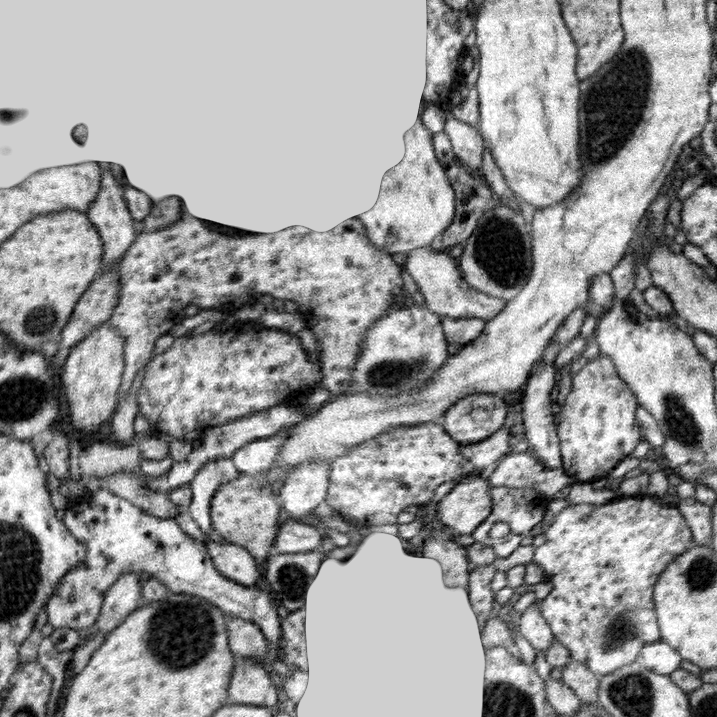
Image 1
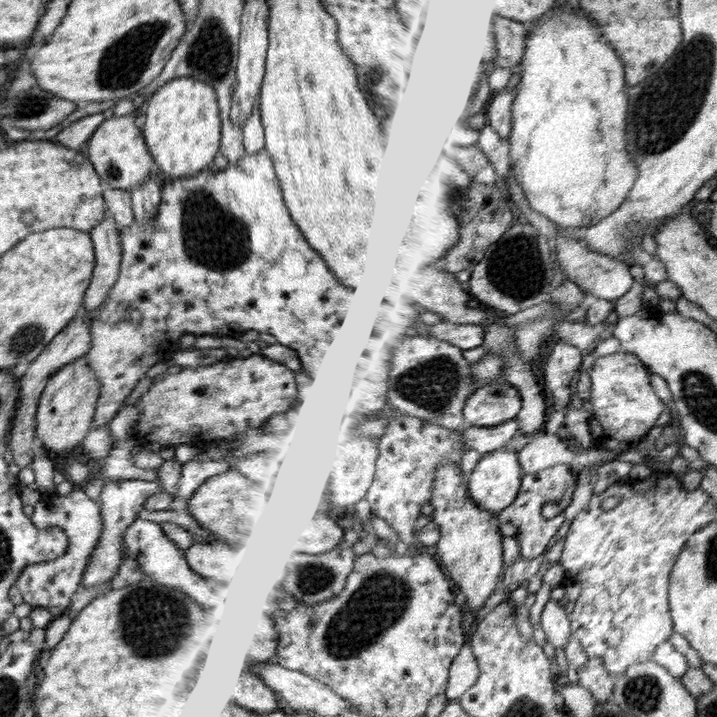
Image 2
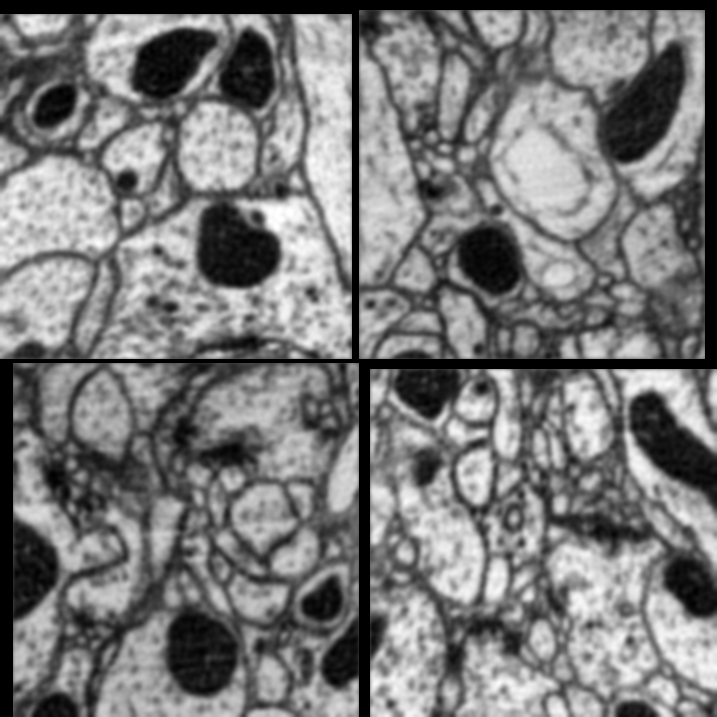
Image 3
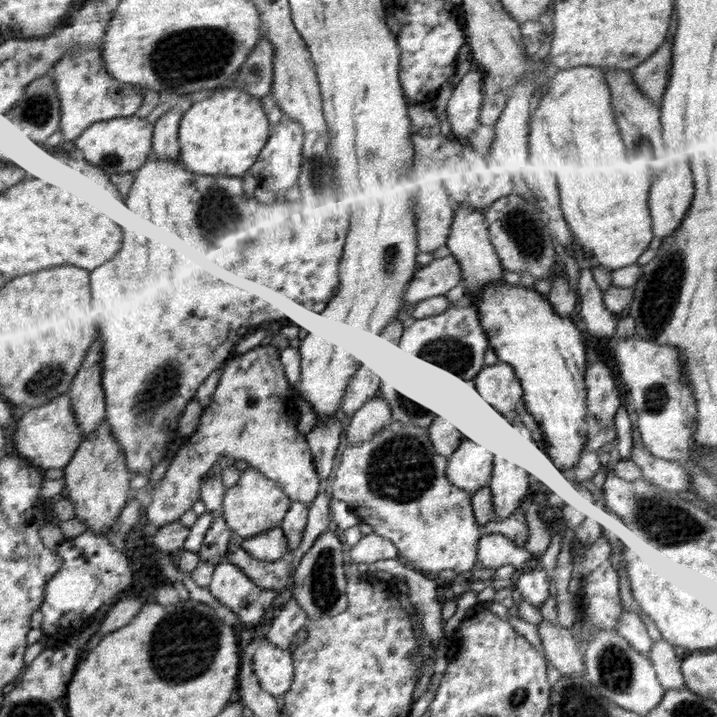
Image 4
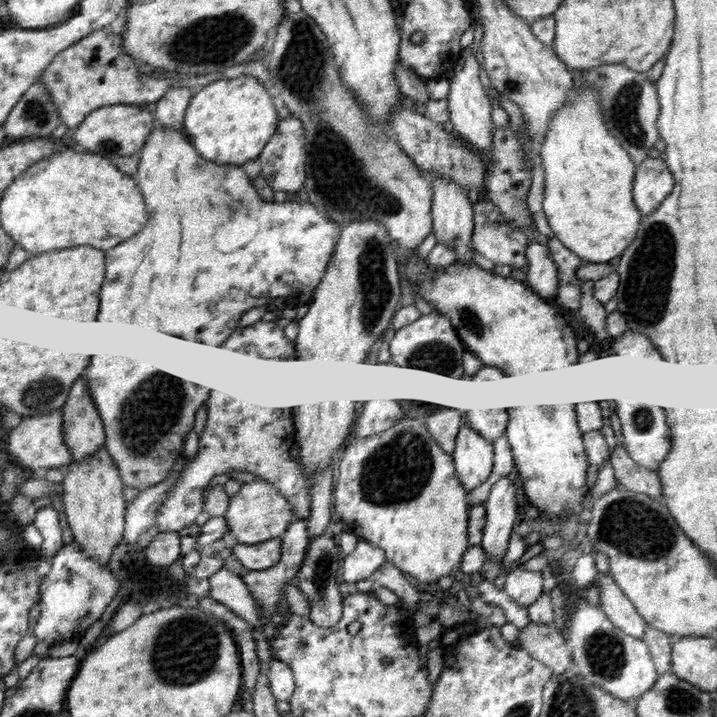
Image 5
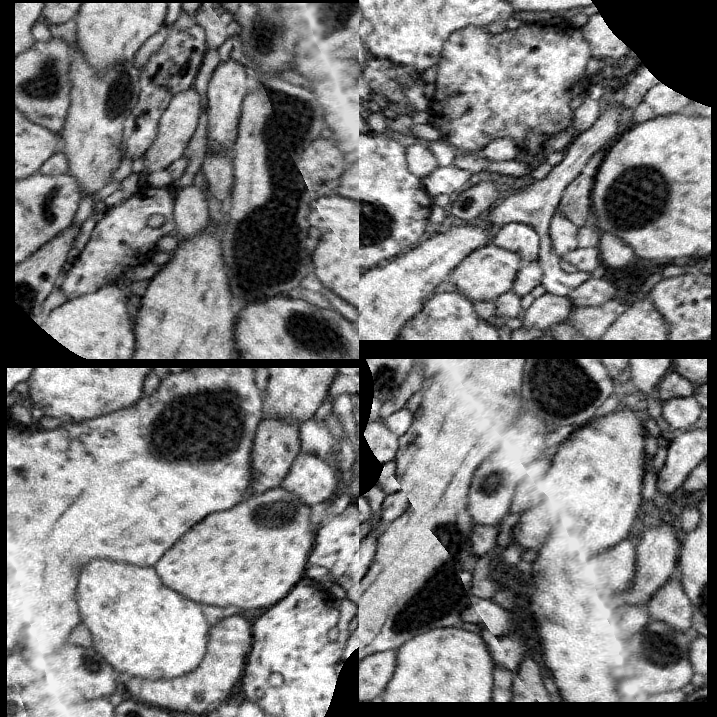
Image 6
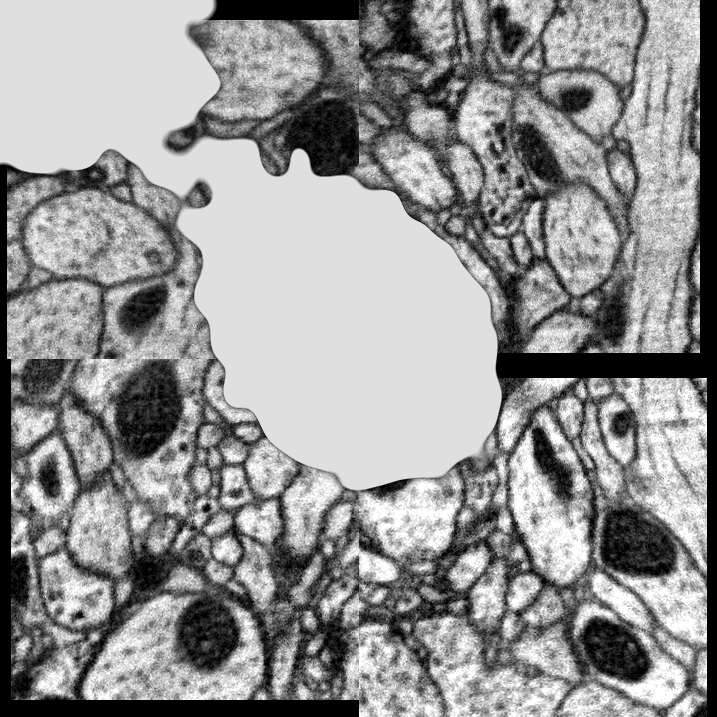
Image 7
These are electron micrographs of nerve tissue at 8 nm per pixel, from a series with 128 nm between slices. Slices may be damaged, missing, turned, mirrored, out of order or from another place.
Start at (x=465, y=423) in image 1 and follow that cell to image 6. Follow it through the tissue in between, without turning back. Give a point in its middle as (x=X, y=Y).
(x=611, y=572)

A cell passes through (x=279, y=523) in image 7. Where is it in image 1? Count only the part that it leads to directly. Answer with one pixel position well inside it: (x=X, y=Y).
(x=298, y=537)

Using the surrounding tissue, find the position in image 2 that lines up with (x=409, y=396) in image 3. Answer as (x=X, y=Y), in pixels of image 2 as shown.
(x=417, y=403)

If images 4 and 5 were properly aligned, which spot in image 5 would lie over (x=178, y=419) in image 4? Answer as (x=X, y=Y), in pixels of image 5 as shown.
(x=174, y=430)

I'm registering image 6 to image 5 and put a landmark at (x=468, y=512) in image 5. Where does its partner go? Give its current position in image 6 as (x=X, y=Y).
(x=692, y=503)

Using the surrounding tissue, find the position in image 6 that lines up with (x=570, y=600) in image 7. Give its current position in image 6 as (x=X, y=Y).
(x=651, y=387)

